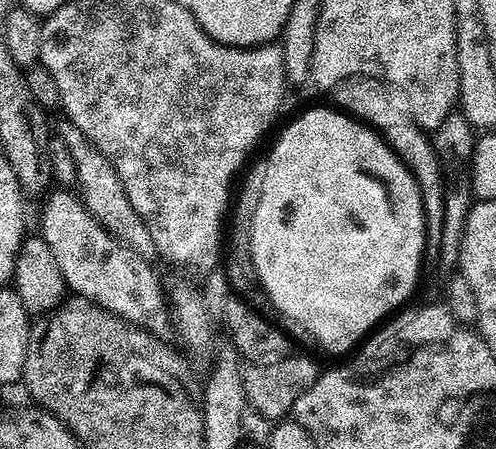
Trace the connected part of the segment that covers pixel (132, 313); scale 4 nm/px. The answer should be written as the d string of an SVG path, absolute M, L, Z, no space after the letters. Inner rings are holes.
M57 187L45 199L45 206L41 209L39 235L55 254L66 286L76 296L91 299L119 319L138 325L156 337L168 338L169 329L171 333L171 306L166 290L161 290L161 281L153 270L154 266L125 242L112 237L89 214L76 192Z

